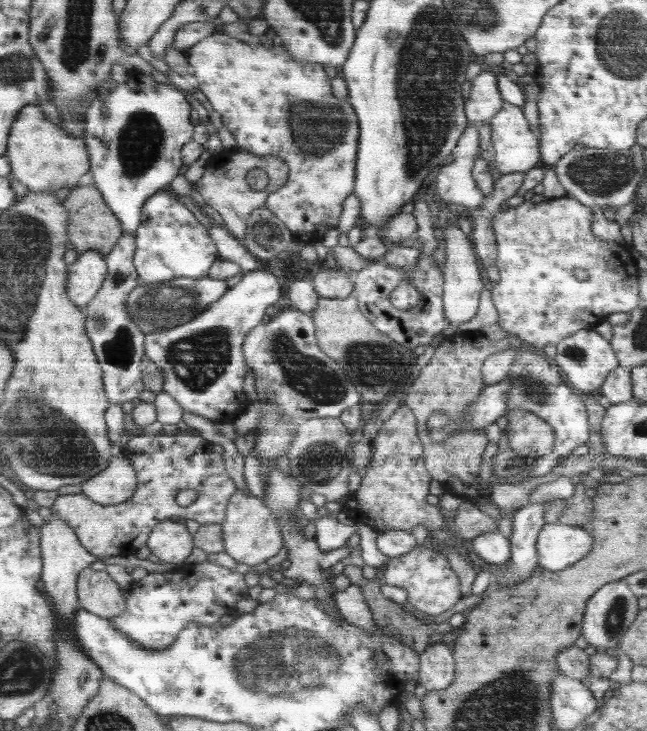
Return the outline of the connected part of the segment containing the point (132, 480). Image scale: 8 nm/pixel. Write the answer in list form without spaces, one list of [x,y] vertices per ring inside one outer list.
[[[119,452],[109,468],[81,484],[82,494],[103,505],[117,505],[129,500],[137,492],[137,470],[132,460]]]

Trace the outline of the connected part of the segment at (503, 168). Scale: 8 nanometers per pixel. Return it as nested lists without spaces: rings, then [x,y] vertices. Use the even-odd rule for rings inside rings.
[[[504,102],[502,108],[489,121],[494,148],[494,162],[502,174],[526,172],[541,165],[540,138],[530,131],[523,113],[523,107]]]

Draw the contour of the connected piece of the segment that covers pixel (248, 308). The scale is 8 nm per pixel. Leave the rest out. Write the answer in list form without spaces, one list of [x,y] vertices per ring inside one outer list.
[[[266,268],[242,274],[242,279],[229,288],[228,292],[208,308],[192,318],[190,322],[178,327],[165,329],[145,336],[145,355],[142,367],[146,389],[155,395],[165,390],[185,411],[198,414],[211,421],[232,423],[238,418],[238,412],[248,406],[246,394],[242,392],[242,382],[246,374],[244,356],[244,338],[252,332],[252,328],[262,323],[265,310],[274,302],[281,302],[285,286]]]

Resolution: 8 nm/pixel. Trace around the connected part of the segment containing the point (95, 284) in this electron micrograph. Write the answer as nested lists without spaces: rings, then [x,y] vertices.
[[[97,250],[78,254],[78,258],[69,268],[69,297],[76,306],[88,305],[108,276],[108,263],[105,255]]]

